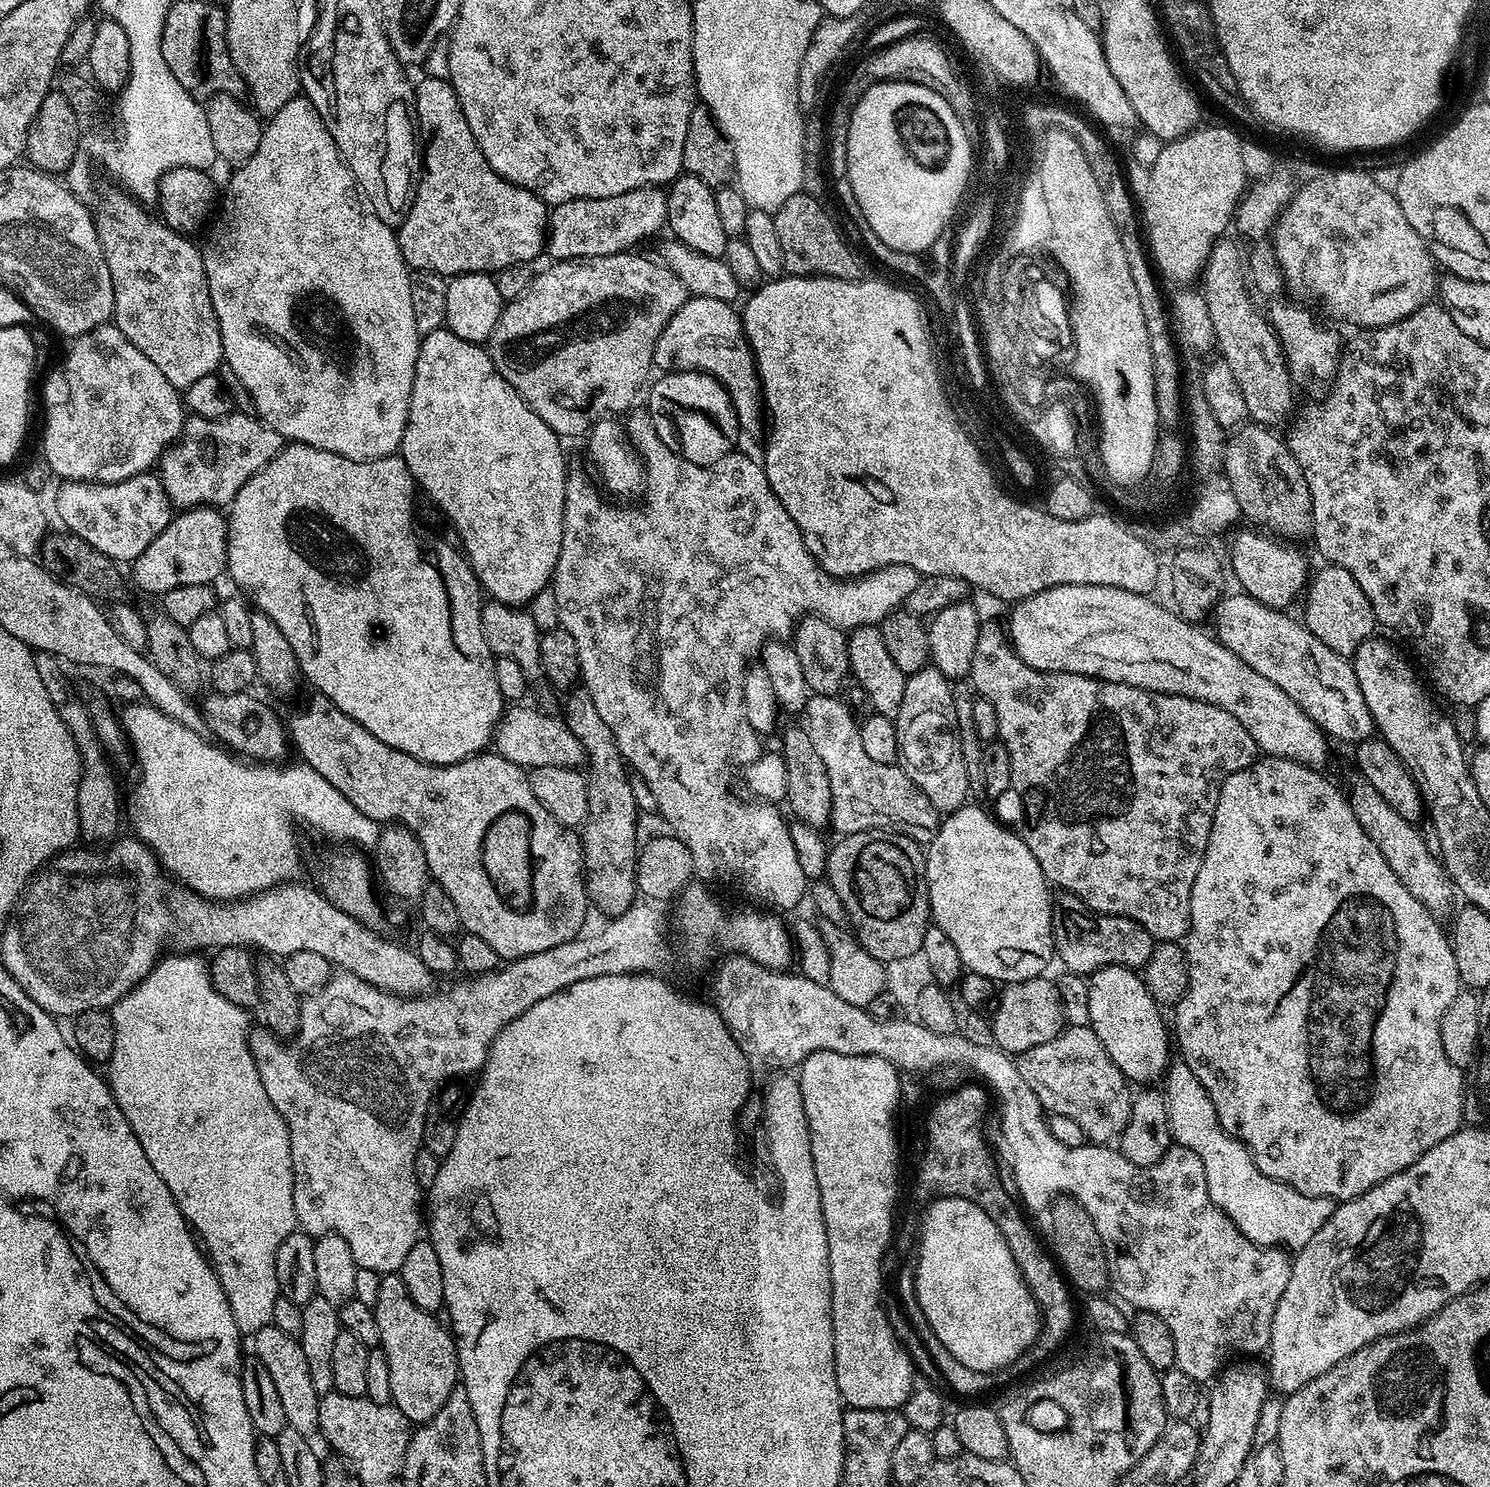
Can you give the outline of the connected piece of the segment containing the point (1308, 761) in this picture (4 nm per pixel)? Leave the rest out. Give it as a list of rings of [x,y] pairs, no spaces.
[[[1067,584],[1054,586],[1045,592],[1027,596],[1019,601],[1008,616],[1006,635],[1012,648],[1030,666],[1039,672],[1069,672],[1092,676],[1115,684],[1129,684],[1147,692],[1161,692],[1167,696],[1185,696],[1234,714],[1254,738],[1257,749],[1265,757],[1281,756],[1304,764],[1307,768],[1323,769],[1328,760],[1329,737],[1307,714],[1274,682],[1269,682],[1250,670],[1238,654],[1226,650],[1211,631],[1203,632],[1199,623],[1185,620],[1171,607],[1163,608],[1151,595],[1131,592],[1114,586]]]

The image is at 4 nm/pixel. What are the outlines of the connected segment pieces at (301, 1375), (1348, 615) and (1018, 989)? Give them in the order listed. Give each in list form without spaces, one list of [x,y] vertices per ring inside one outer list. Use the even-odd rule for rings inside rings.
[[[267,1324],[262,1330],[251,1333],[251,1351],[266,1366],[286,1413],[289,1428],[298,1430],[298,1434],[309,1438],[315,1437],[320,1430],[318,1422],[318,1406],[321,1393],[314,1390],[314,1382],[310,1382],[310,1366],[306,1366],[306,1354],[302,1354],[302,1346],[297,1337],[282,1334],[274,1325]]]
[[[1328,564],[1320,573],[1313,575],[1306,590],[1308,601],[1304,604],[1302,623],[1312,631],[1318,642],[1326,642],[1330,650],[1334,650],[1345,658],[1355,657],[1358,646],[1377,631],[1376,615],[1366,598],[1362,594],[1362,586],[1354,582],[1354,578],[1347,570]]]
[[[1047,975],[1035,976],[1029,980],[1019,980],[1004,984],[999,989],[1000,1005],[992,1016],[992,1036],[995,1047],[1009,1054],[1019,1054],[1030,1047],[1050,1042],[1066,1027],[1064,1004],[1056,984]],[[996,1039],[996,1040],[995,1040]]]

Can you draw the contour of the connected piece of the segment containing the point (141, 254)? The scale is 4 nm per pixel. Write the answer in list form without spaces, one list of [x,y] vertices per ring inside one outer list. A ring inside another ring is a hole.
[[[115,191],[106,193],[100,205],[94,208],[98,242],[102,242],[106,266],[110,266],[110,278],[114,282],[112,320],[116,328],[122,330],[122,334],[126,334],[126,338],[130,338],[130,342],[134,342],[134,346],[138,346],[138,350],[142,350],[162,374],[166,374],[166,382],[183,390],[190,386],[190,382],[213,375],[224,358],[218,318],[210,302],[204,257],[187,235],[180,235],[168,228],[162,219],[152,217],[144,209],[147,207],[141,206],[127,192]]]

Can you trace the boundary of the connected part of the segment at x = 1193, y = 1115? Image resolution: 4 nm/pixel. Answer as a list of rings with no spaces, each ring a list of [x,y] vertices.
[[[1176,1058],[1169,1063],[1162,1080],[1164,1100],[1168,1103],[1168,1117],[1172,1139],[1181,1148],[1194,1150],[1202,1158],[1206,1170],[1206,1190],[1214,1202],[1230,1218],[1236,1229],[1255,1244],[1283,1246],[1299,1250],[1322,1230],[1332,1216],[1334,1202],[1330,1198],[1314,1198],[1270,1178],[1258,1170],[1252,1156],[1241,1140],[1224,1131],[1218,1122],[1210,1094],[1198,1082],[1194,1070]]]

